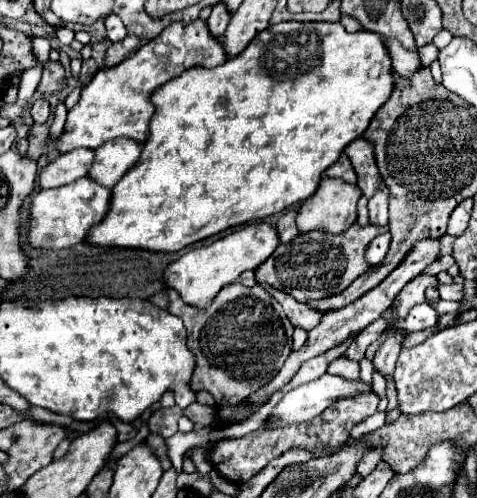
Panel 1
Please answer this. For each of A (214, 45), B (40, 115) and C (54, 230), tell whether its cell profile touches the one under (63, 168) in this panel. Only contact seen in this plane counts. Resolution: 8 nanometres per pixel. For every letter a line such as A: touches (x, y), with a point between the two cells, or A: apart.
A: touches (78, 147)
B: apart
C: touches (64, 184)

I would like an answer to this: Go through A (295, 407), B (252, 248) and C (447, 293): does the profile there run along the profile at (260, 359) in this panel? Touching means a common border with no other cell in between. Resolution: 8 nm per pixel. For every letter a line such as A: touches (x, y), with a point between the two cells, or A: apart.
A: apart
B: touches (196, 306)
C: apart

